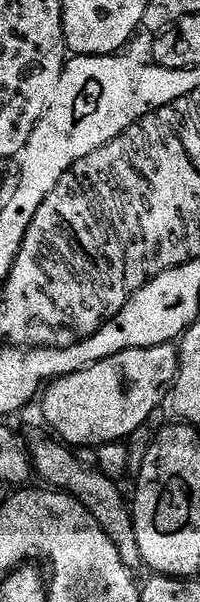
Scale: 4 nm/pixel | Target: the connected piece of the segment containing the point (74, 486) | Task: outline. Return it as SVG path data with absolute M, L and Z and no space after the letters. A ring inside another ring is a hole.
M41 439L30 444L34 474L39 475L44 480L42 481L44 484L72 494L78 501L93 510L96 522L103 531L107 532L108 538L117 547L124 565L132 571L138 570L137 567L141 567L143 562L135 536L132 510L126 496L124 499L114 480L107 478L96 468L84 466L68 446L58 440L52 440Z

